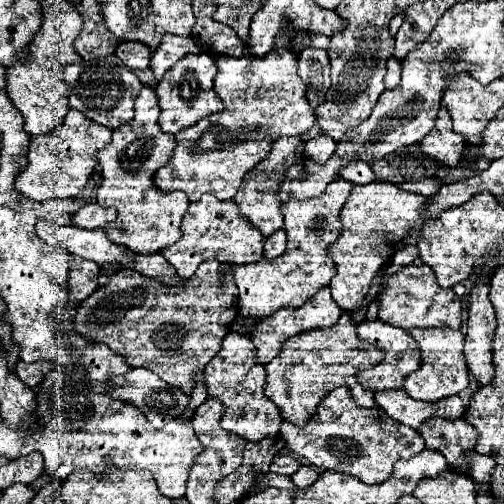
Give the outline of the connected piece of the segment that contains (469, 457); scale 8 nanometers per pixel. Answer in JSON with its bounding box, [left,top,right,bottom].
[464,452,496,484]

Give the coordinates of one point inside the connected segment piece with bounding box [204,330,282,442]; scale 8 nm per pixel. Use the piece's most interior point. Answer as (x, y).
(233, 375)

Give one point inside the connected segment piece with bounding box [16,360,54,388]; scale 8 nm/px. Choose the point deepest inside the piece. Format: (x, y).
(30, 374)

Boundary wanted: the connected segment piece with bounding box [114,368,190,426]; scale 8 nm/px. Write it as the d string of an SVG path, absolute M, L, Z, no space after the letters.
M132 368L126 378L114 378L114 398L134 402L152 426L164 426L168 420L182 416L190 404L190 394L170 386L146 368Z

